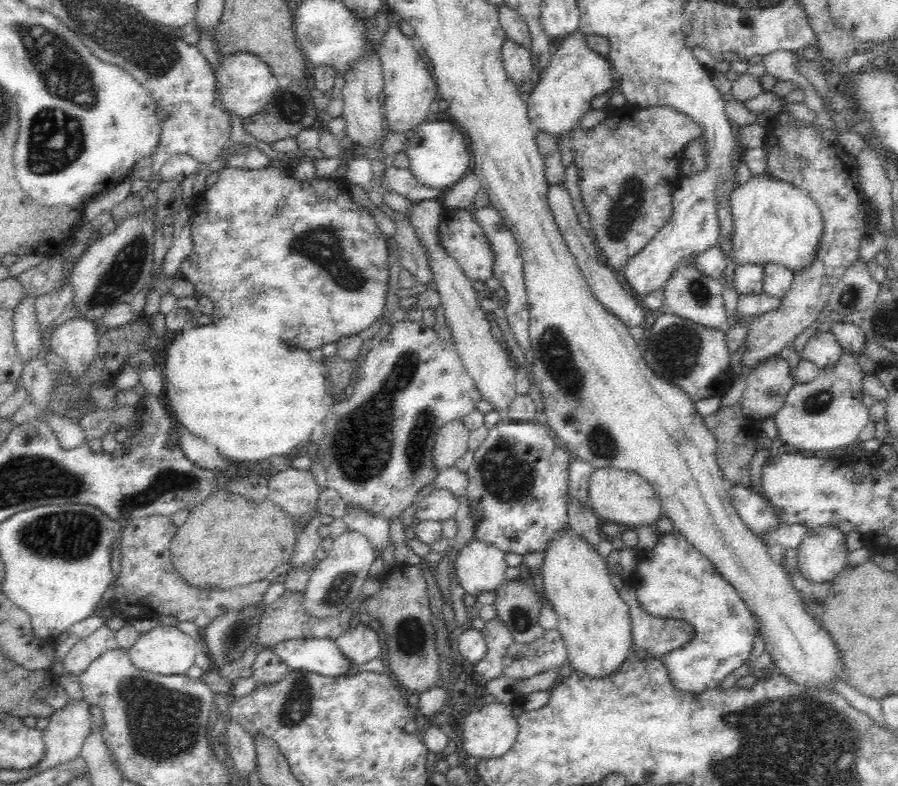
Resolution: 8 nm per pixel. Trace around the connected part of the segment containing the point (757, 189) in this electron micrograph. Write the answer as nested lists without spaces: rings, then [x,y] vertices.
[[[768,173],[752,174],[746,182],[733,188],[730,207],[734,232],[729,256],[735,268],[743,264],[778,263],[796,273],[808,266],[818,246],[824,221],[815,201],[805,190]]]

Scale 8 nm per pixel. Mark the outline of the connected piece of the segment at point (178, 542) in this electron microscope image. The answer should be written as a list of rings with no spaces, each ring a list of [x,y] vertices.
[[[223,486],[211,497],[208,497],[205,500],[205,503],[199,504],[193,511],[189,512],[187,521],[177,528],[177,534],[169,545],[169,551],[172,559],[172,566],[176,569],[176,573],[182,577],[182,581],[186,581],[186,583],[192,587],[206,589],[206,591],[209,591],[210,589],[226,590],[237,586],[244,586],[245,584],[252,584],[268,578],[268,574],[270,574],[274,568],[289,562],[295,549],[296,540],[297,535],[292,527],[292,517],[290,517],[282,507],[276,506],[268,498],[264,502],[256,505],[254,501],[246,500],[246,498],[242,498],[242,496],[236,496],[233,492],[226,491]]]

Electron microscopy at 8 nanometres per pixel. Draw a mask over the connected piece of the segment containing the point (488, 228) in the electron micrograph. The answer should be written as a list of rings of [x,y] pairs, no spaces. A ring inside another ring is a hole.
[[[489,202],[489,204],[480,208],[472,204],[470,208],[474,221],[478,222],[478,225],[482,227],[482,233],[486,235],[488,245],[490,245],[490,251],[492,251],[492,255],[494,255],[492,277],[501,280],[500,284],[506,291],[502,305],[505,308],[505,316],[509,328],[514,333],[514,336],[516,336],[516,340],[518,340],[520,348],[525,352],[528,361],[532,361],[534,353],[532,353],[529,337],[530,307],[528,304],[525,281],[523,280],[523,260],[519,255],[518,243],[515,241],[514,234],[512,234],[510,228],[504,224],[502,215],[498,213],[496,207],[492,206],[492,203]]]

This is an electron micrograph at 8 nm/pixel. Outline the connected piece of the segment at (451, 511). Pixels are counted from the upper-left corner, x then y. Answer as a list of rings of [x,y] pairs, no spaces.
[[[435,489],[424,498],[416,502],[415,521],[435,520],[444,521],[455,518],[459,507],[458,497],[450,491]]]

